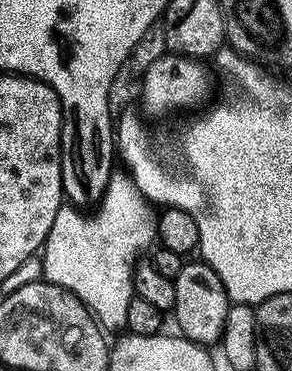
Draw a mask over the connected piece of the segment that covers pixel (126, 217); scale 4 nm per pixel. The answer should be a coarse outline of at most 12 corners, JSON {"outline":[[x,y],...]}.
{"outline":[[113,172],[93,219],[54,219],[43,280],[127,328],[159,214]]}

